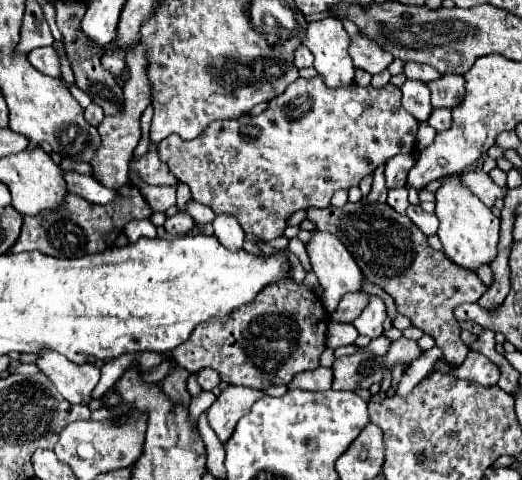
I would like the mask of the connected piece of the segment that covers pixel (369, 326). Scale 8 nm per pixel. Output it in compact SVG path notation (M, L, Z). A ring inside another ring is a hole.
M369 296L367 308L361 312L359 318L353 320L353 326L361 336L379 338L383 334L383 320L385 320L385 304L377 296Z

